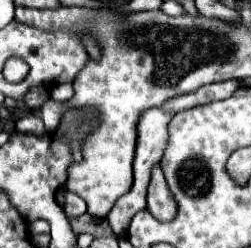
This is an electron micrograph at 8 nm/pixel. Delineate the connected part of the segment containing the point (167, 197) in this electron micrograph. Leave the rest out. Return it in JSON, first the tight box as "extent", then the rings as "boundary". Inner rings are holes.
{"extent":[148,165,176,221],"boundary":[[[156,165],[152,171],[150,187],[148,187],[148,211],[158,221],[170,221],[176,217],[176,201],[166,185],[162,169]]]}

